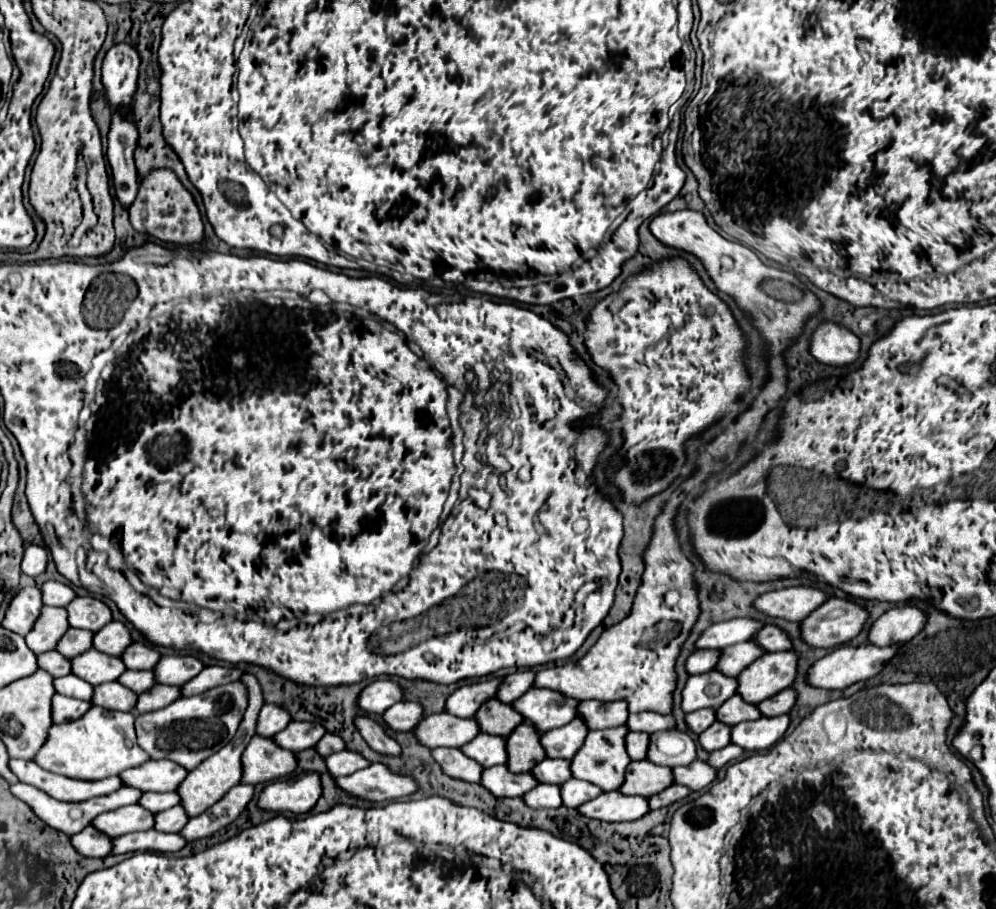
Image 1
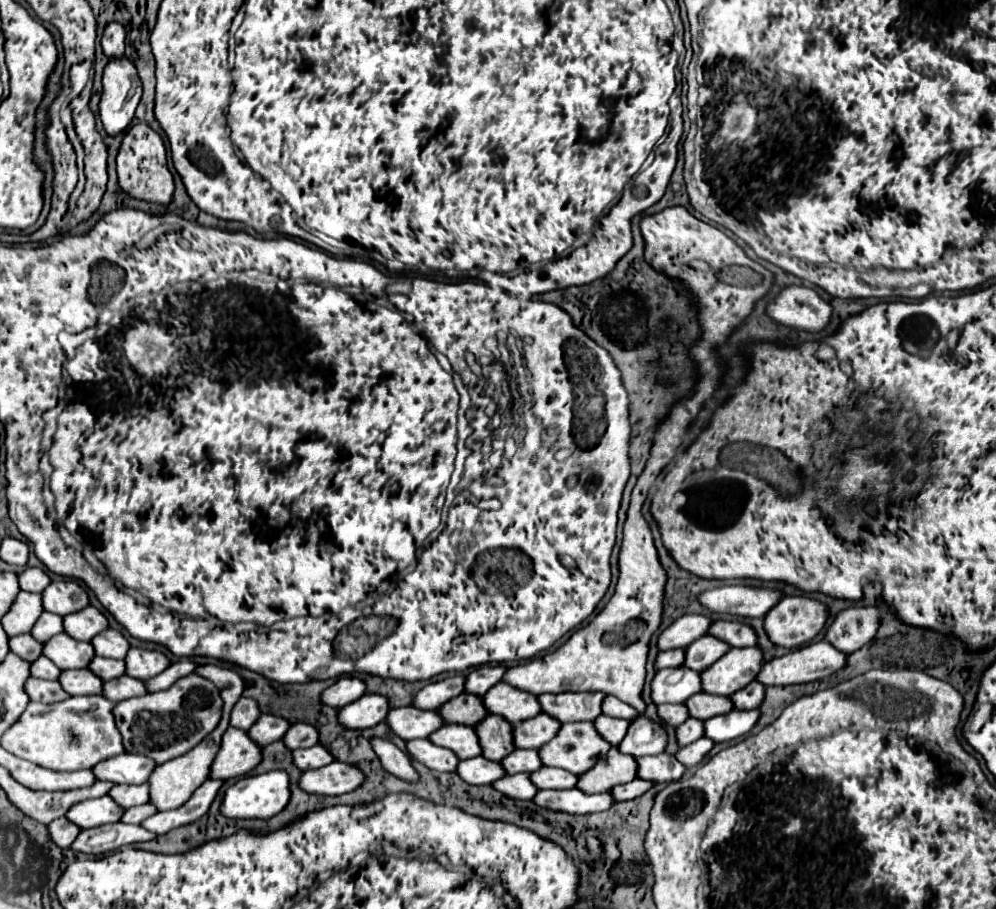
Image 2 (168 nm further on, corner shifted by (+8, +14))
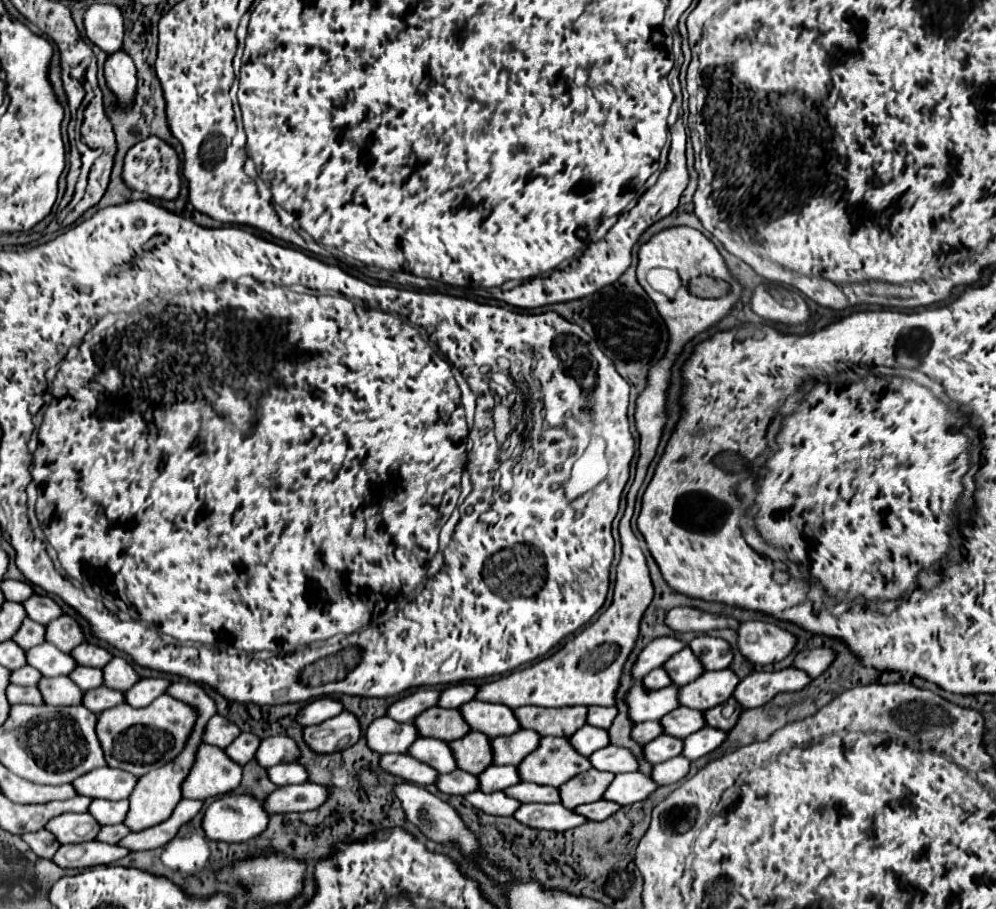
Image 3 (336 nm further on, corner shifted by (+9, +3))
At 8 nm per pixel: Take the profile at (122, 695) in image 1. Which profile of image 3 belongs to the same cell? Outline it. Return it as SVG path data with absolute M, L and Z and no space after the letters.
M43 677L39 681L39 691L47 705L81 705L83 691L69 677Z

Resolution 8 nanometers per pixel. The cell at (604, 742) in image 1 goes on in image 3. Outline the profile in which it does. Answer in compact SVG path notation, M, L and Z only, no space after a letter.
M541 737L539 747L519 763L519 777L559 787L587 769L591 769L589 757L577 753L567 737Z

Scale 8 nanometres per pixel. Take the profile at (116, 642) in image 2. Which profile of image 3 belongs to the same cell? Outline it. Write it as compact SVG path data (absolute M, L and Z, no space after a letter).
M81 643L79 647L75 647L71 651L71 655L75 657L75 661L79 665L87 665L87 667L99 667L103 669L103 665L107 665L107 661L113 659L113 655L99 647L99 645L93 645L93 643Z

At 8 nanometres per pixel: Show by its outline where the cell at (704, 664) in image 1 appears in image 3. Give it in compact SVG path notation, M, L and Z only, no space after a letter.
M663 667L653 669L647 677L643 677L643 687L645 689L661 689L671 683L671 677L667 677L667 671Z

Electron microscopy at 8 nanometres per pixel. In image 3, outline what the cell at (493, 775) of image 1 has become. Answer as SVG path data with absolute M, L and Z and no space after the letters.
M455 769L453 773L441 775L435 783L441 793L447 795L467 795L473 791L479 791L479 781L471 773L463 773L463 769Z

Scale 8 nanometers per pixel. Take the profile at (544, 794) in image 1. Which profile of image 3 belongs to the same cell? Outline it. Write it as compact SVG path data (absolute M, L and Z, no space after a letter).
M475 791L465 795L465 799L477 807L483 809L489 815L513 815L521 803L515 801L513 797L507 797L503 791L495 791L495 793L483 793L483 791Z

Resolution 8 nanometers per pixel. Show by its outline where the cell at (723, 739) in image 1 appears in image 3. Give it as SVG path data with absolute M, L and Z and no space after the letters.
M661 735L655 741L647 743L647 747L645 747L645 757L653 765L663 763L667 759L673 759L673 757L677 757L681 753L683 753L683 739L671 737L671 735Z

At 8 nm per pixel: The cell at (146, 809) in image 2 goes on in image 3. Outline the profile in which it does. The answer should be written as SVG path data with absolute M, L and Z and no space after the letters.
M125 823L107 825L107 827L101 827L97 839L99 839L99 841L105 841L105 843L119 843L127 833L131 833L131 829L127 829Z

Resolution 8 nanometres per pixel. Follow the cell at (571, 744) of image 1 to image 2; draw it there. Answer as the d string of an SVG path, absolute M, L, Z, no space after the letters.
M538 714L534 718L528 718L528 722L514 724L512 736L516 748L534 748L538 750L544 746L544 742L550 742L556 736L556 730L560 728L560 722L554 718L548 718L546 714Z

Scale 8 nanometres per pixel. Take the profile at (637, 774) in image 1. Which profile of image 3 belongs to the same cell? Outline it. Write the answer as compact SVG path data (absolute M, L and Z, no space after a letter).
M589 769L585 773L579 773L559 787L561 803L569 809L575 809L583 803L599 801L599 799L603 799L603 793L607 791L607 785L611 785L613 779L615 779L615 775L603 773L599 769Z

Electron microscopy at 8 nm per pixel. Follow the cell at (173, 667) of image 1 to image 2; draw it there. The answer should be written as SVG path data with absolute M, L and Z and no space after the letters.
M130 648L126 658L124 658L124 664L126 664L126 674L128 676L148 680L148 678L160 674L170 662L162 652Z

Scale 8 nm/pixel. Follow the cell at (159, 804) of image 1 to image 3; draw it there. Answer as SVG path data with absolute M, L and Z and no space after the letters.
M129 799L123 801L93 801L89 807L89 813L101 823L101 825L117 825L123 823L127 817Z

